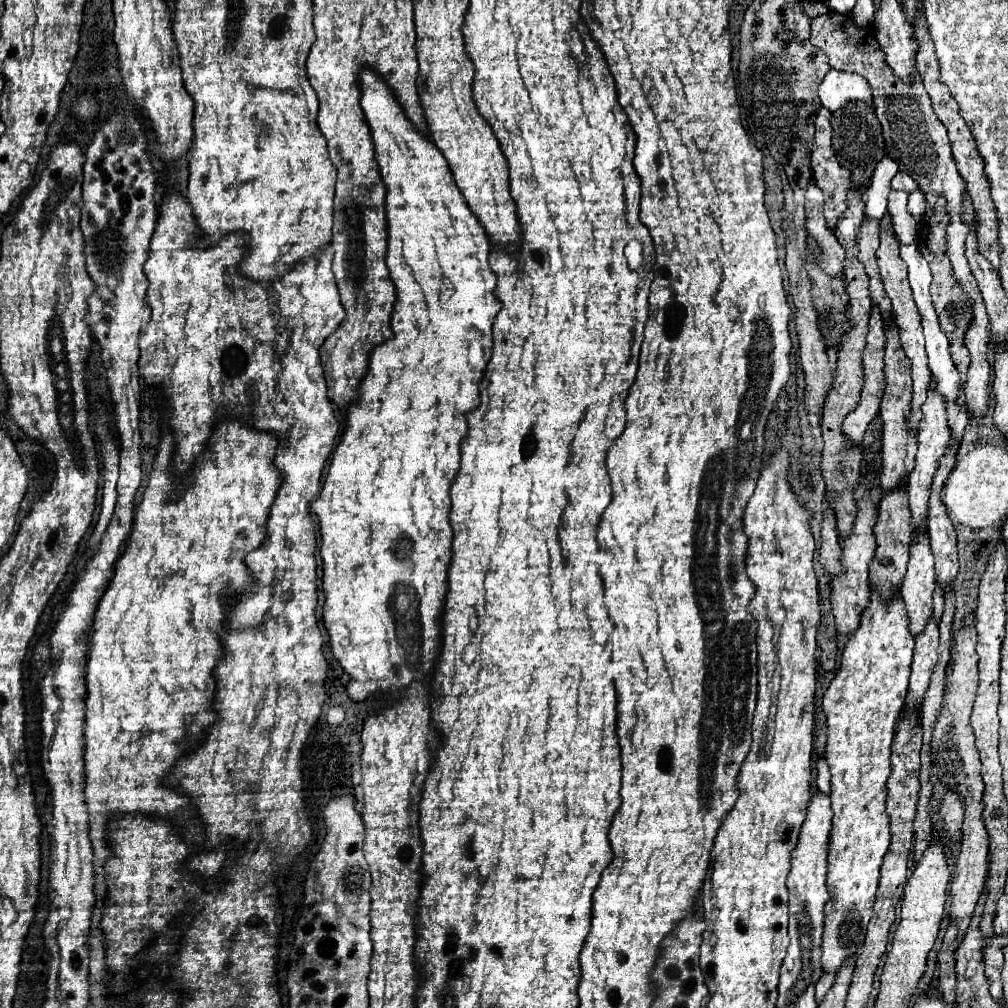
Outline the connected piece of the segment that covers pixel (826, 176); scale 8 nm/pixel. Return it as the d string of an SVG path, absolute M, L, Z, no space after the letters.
M822 108L816 116L816 136L814 136L814 148L812 148L812 176L814 176L814 182L818 184L818 188L822 188L822 192L824 192L826 226L830 230L834 230L838 218L846 210L848 192L854 188L854 182L852 182L850 172L838 164L838 156L832 148L832 112L828 108Z

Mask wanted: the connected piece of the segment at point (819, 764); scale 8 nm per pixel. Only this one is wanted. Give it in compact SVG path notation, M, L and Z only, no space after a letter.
M820 756L816 760L816 786L824 794L830 792L830 772L828 772L828 764L826 764L826 758L824 756Z

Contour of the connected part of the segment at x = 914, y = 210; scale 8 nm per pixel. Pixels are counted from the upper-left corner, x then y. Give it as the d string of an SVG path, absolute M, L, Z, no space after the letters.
M922 190L908 194L908 212L914 216L914 220L922 220L922 212L926 212L926 198Z

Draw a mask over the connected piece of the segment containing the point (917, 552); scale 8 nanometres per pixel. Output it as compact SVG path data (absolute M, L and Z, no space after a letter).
M920 534L910 544L910 564L900 586L900 596L906 604L910 634L920 634L932 616L932 594L936 588L934 556L926 534Z

